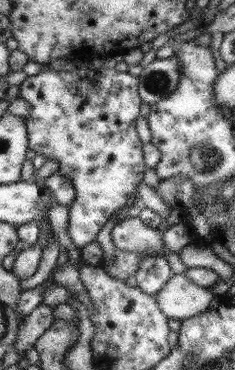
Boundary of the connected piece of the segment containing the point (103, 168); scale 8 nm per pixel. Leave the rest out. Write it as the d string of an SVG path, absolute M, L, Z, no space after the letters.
M87 63L71 71L53 71L40 65L36 75L26 76L18 85L17 97L23 99L30 113L23 117L27 133L27 148L43 159L58 162L57 172L67 177L75 189L75 199L69 206L67 232L71 244L78 250L95 241L96 233L111 215L126 206L126 199L142 181L145 165L142 142L134 129L141 99L137 92L138 78L112 68L96 69Z

